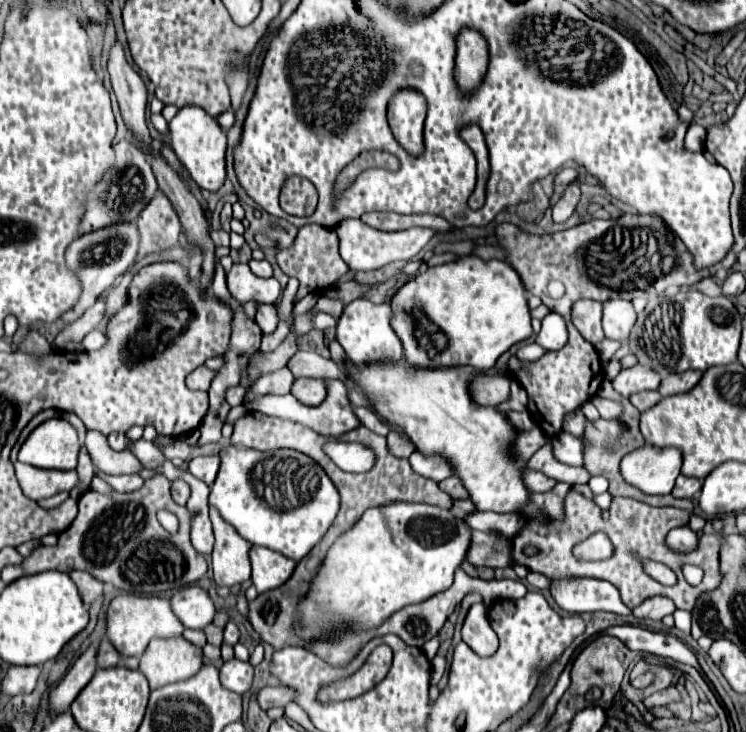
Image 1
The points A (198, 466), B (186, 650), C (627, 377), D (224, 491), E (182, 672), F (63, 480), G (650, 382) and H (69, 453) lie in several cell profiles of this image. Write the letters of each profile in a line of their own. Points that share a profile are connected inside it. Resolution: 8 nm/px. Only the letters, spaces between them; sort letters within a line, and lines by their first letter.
A
B E
C G
D
F
H

